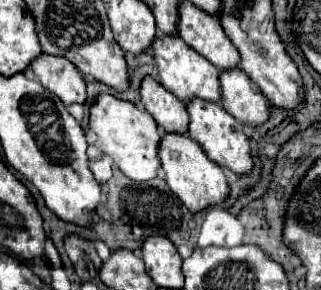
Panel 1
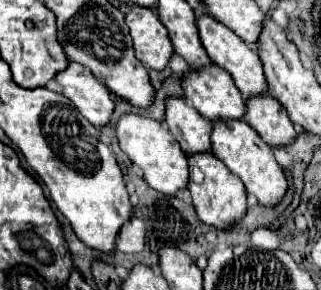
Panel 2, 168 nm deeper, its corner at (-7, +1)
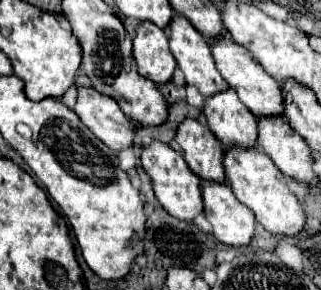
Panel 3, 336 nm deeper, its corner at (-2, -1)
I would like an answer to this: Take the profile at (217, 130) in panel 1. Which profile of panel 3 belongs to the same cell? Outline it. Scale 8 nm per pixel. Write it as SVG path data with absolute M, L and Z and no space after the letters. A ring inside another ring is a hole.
M229 146L225 148L225 154L223 154L223 168L225 168L227 184L235 192L237 200L255 212L257 222L267 232L275 236L293 236L303 230L305 216L303 216L301 204L295 198L295 194L287 188L281 170L271 162L271 158L265 152L261 152L259 148Z

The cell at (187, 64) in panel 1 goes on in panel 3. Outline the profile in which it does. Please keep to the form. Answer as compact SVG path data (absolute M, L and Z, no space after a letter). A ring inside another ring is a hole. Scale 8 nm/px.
M227 88L227 90L219 92L219 94L213 94L213 96L205 98L205 104L203 104L201 112L203 112L211 132L223 144L227 144L227 146L237 144L237 146L243 146L243 148L255 146L255 142L257 142L257 118L251 114L251 110L247 110L243 106L243 102L239 102L239 98L237 98L233 88Z

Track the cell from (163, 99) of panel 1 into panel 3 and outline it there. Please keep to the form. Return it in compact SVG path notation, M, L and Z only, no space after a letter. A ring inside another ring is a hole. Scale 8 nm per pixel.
M185 118L177 128L175 142L181 148L187 166L199 178L225 182L221 166L223 144L211 134L211 130L203 122Z

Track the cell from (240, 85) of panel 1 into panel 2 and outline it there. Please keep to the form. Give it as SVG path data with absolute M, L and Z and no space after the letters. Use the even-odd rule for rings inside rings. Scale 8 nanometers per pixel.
M254 96L246 102L244 120L258 132L258 136L276 148L290 146L296 140L296 130L284 106L272 96Z

